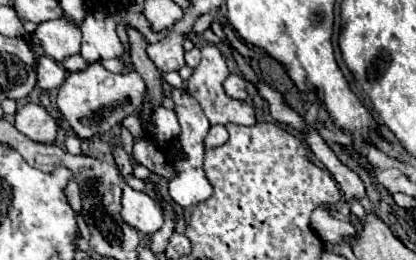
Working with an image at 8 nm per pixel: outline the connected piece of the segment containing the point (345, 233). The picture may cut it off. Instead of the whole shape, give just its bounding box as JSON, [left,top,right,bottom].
[310,206,356,244]

